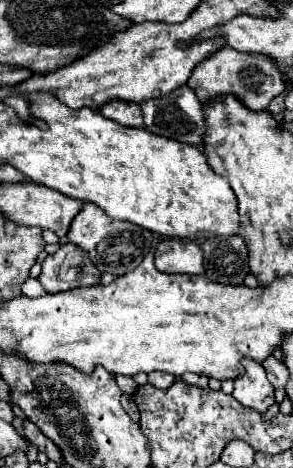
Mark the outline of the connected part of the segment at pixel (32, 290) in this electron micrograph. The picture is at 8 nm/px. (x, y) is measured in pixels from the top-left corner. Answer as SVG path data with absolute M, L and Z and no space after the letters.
M31 277L23 283L21 291L23 291L23 295L27 295L27 297L41 297L41 295L45 295L45 291L41 289L41 283L39 283L37 279L31 279Z

